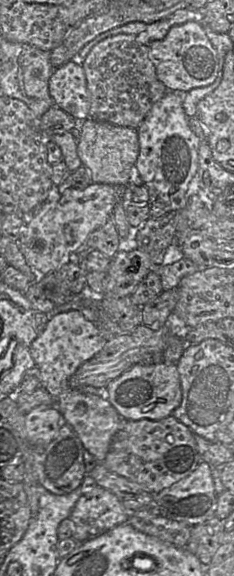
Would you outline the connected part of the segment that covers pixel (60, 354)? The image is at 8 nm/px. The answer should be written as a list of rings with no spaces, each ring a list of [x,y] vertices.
[[[69,310],[49,317],[45,329],[30,346],[30,354],[40,371],[40,386],[55,399],[65,423],[74,429],[84,449],[98,462],[105,459],[122,417],[107,399],[73,389],[69,380],[81,365],[101,351],[104,342],[100,328],[90,315]]]

